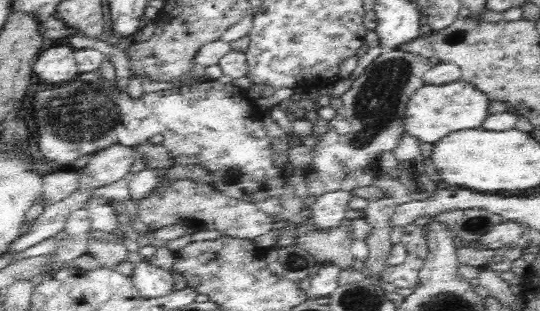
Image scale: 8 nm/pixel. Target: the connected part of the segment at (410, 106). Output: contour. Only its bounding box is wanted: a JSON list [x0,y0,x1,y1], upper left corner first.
[402,80,489,144]

